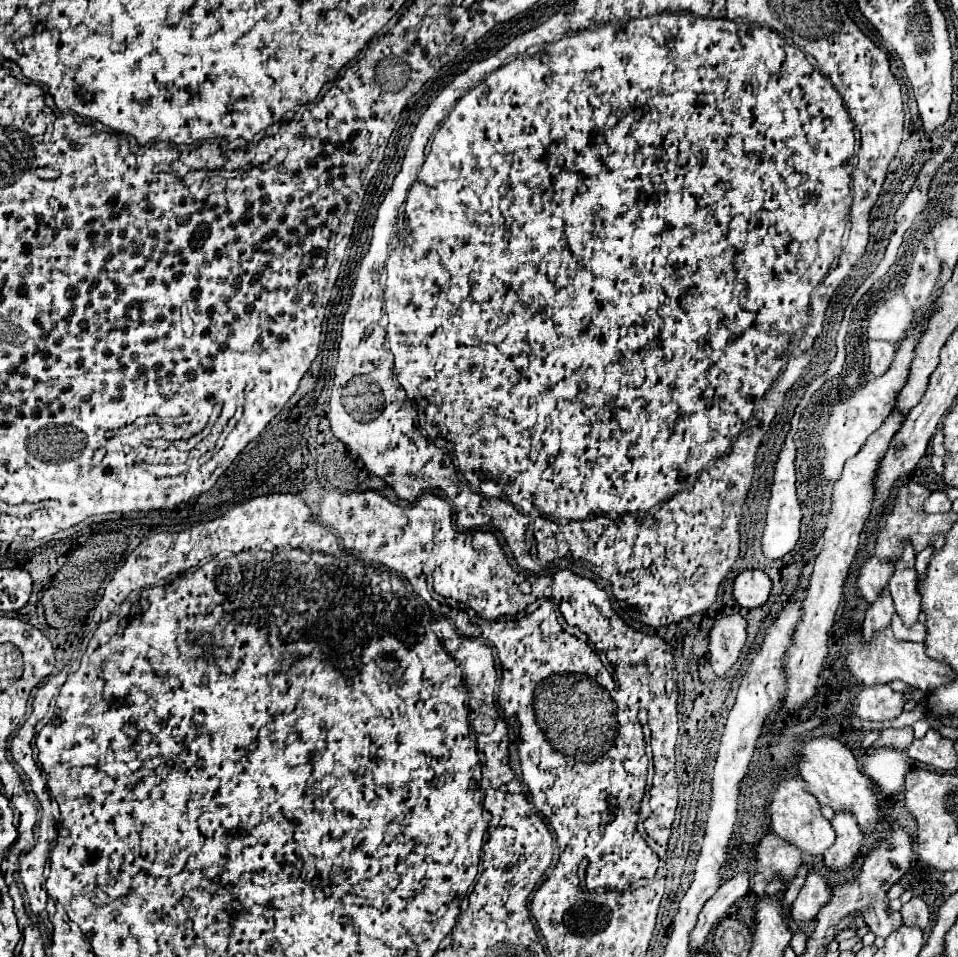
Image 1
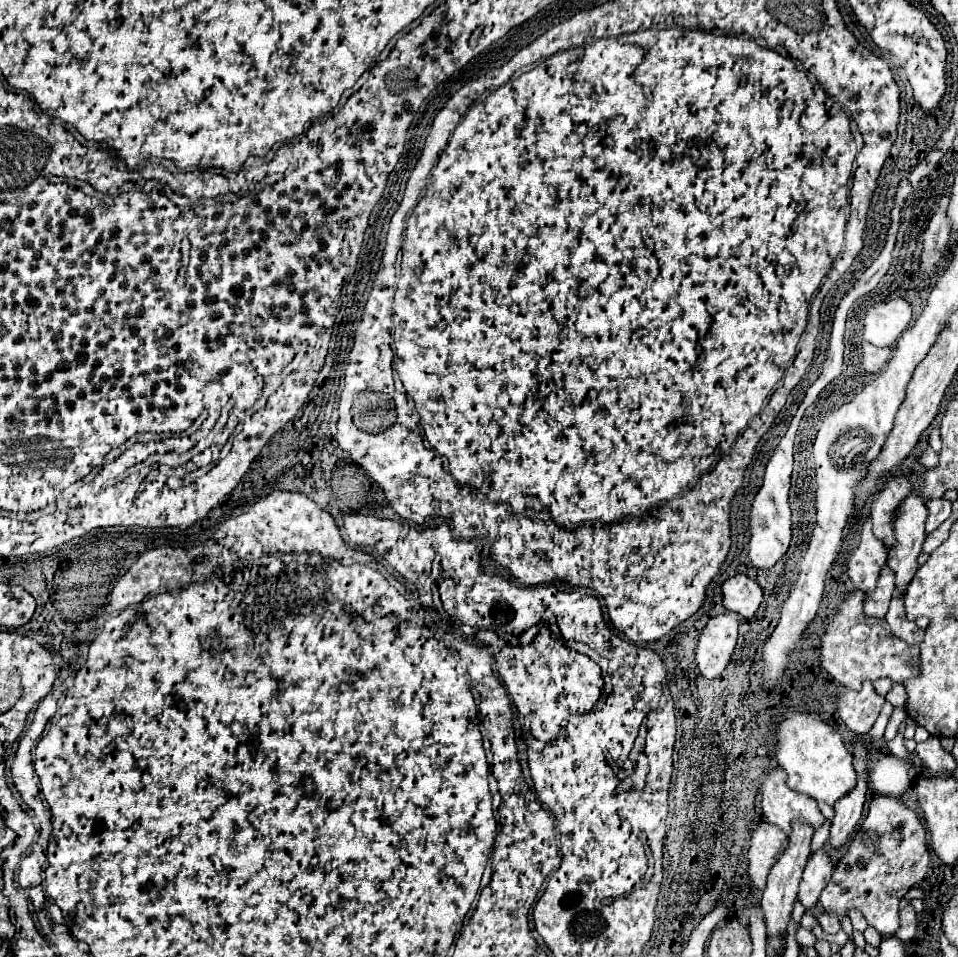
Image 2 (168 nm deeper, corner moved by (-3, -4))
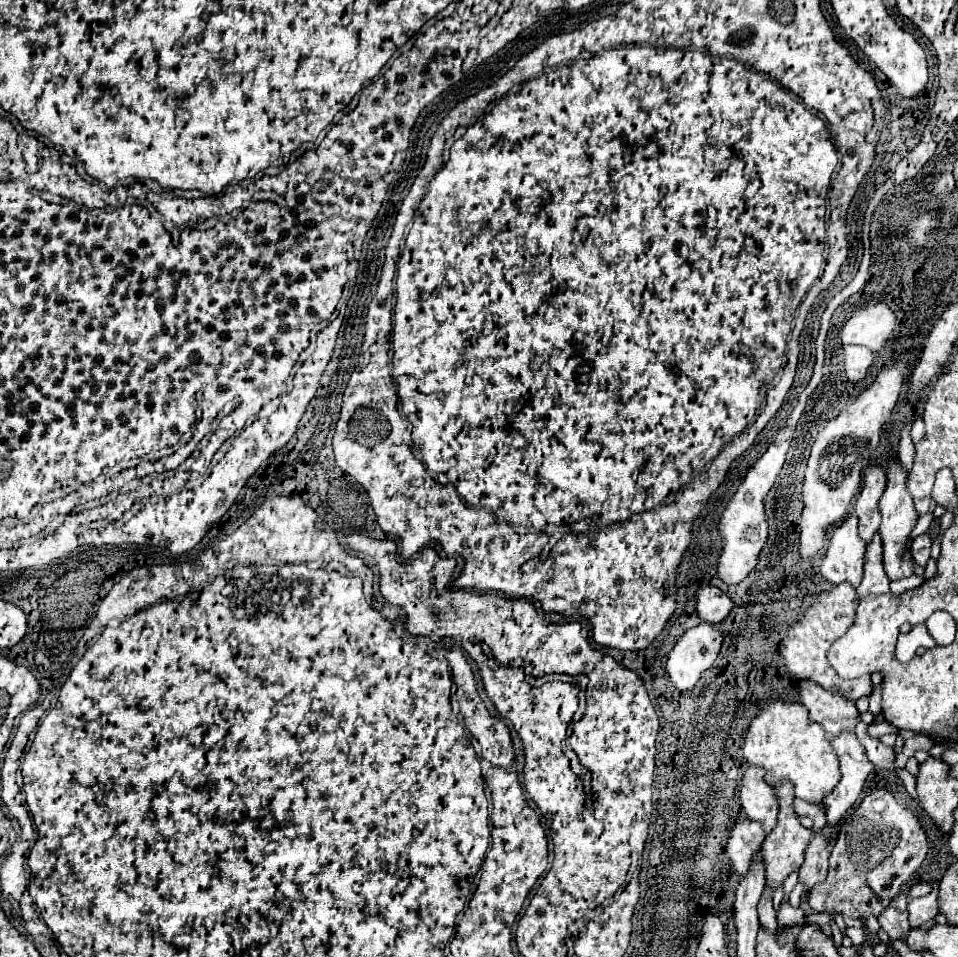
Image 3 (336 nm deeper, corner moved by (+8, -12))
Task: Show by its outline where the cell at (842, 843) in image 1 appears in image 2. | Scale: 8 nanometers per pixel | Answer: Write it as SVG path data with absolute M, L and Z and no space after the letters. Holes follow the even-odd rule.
M855 745L853 749L853 765L857 771L857 787L843 797L843 801L835 803L835 819L831 823L831 835L829 845L833 849L839 849L845 845L855 833L855 829L861 823L861 813L865 805L865 793L867 793L867 749L863 745Z

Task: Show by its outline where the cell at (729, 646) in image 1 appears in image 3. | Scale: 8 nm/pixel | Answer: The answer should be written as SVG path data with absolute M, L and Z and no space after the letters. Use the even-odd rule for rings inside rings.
M700 623L688 629L666 659L666 675L678 689L690 689L720 653L722 633L714 625Z

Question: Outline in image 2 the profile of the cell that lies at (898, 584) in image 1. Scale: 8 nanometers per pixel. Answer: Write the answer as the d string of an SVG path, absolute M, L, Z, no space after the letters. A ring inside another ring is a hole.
M917 493L907 497L897 509L897 517L893 523L897 545L889 549L887 565L895 573L895 589L899 593L907 591L907 585L919 569L917 557L925 541L925 517L925 501Z

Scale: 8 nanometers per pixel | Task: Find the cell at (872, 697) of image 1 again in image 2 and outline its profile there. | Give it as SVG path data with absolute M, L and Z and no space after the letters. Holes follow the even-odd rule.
M865 681L859 691L843 689L837 709L845 725L855 733L867 733L879 717L885 697L873 689L871 681Z

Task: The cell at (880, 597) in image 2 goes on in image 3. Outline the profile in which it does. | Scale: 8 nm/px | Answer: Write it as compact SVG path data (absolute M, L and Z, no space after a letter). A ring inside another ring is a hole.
M876 533L872 537L872 541L866 545L866 553L864 553L864 579L860 583L860 587L856 589L860 597L870 595L870 593L884 593L890 591L888 587L888 577L882 569L882 539Z

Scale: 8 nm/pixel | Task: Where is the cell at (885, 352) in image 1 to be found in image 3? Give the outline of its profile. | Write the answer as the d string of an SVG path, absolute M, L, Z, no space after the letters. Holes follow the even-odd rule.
M847 345L844 347L844 367L849 381L864 379L873 364L873 353L863 346Z

